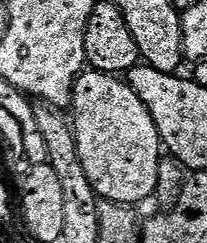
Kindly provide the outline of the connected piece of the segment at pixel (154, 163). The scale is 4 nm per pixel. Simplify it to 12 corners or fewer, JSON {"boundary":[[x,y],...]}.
{"boundary":[[88,69],[71,110],[101,200],[151,200],[162,144],[123,78]]}

